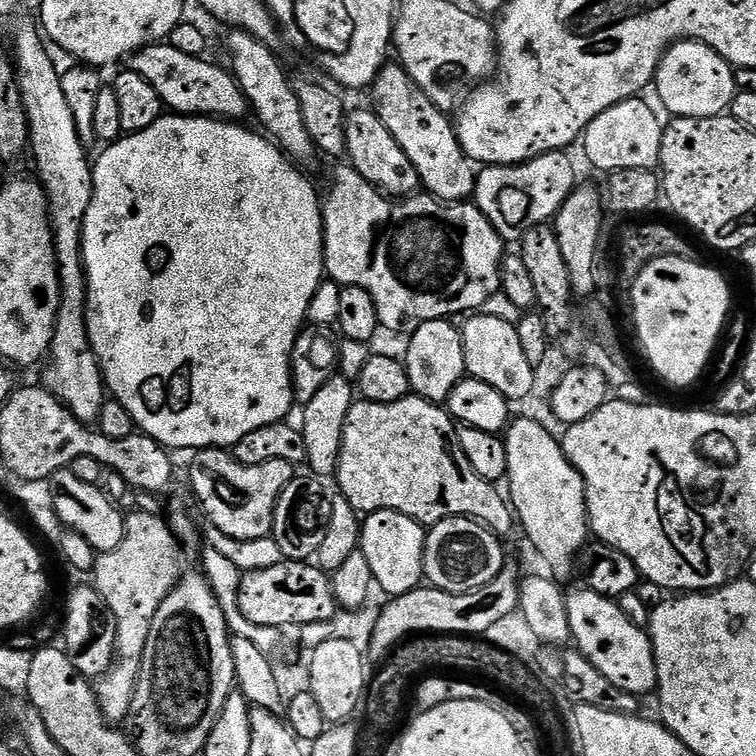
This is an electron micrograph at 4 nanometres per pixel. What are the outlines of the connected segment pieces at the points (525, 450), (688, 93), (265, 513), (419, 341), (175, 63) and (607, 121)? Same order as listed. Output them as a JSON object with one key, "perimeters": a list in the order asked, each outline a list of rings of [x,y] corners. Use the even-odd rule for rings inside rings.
{"perimeters":[[[[513,419],[503,441],[508,459],[506,492],[515,519],[524,527],[533,550],[552,567],[551,575],[564,582],[573,575],[576,555],[590,540],[584,480],[566,458],[561,441],[536,420]]],[[[681,40],[672,45],[668,52],[660,59],[660,65],[656,71],[654,89],[660,95],[664,108],[673,117],[685,116],[686,118],[710,118],[711,116],[723,116],[732,107],[732,100],[736,97],[736,74],[733,65],[729,64],[710,46],[701,44],[698,40]]],[[[201,448],[195,453],[192,469],[188,476],[192,479],[192,492],[200,499],[204,507],[207,523],[214,525],[230,538],[250,540],[266,539],[272,535],[274,522],[274,506],[278,506],[278,498],[282,490],[286,490],[288,483],[294,479],[294,466],[285,460],[271,460],[262,462],[262,466],[242,466],[242,462],[234,459],[231,451],[223,448]]],[[[445,318],[415,325],[407,337],[408,349],[402,353],[412,392],[423,400],[441,406],[447,405],[454,386],[458,386],[458,382],[465,379],[468,370],[464,357],[464,333],[457,325],[455,328],[452,324],[455,323]]],[[[167,42],[151,44],[145,48],[139,48],[130,58],[131,71],[142,74],[154,90],[158,90],[158,98],[164,103],[165,109],[182,116],[210,116],[229,122],[243,121],[243,116],[249,115],[250,109],[248,99],[242,94],[242,90],[236,84],[236,78],[227,67],[215,68],[208,61],[208,58],[191,56],[190,54],[181,54],[174,50],[174,46]]],[[[644,98],[623,100],[618,106],[610,106],[598,118],[590,122],[584,132],[582,145],[588,160],[604,174],[611,174],[627,168],[655,169],[660,162],[664,124]]]]}

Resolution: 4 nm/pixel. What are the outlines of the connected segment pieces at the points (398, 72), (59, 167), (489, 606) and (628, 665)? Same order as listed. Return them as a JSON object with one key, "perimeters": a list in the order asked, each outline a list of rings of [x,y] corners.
{"perimeters":[[[[399,62],[385,63],[376,75],[370,95],[371,107],[378,118],[382,118],[386,130],[394,134],[398,146],[402,146],[410,162],[414,162],[414,170],[418,170],[423,191],[445,204],[471,201],[478,172],[458,142],[449,113],[434,106],[434,102],[430,102],[430,98],[418,90],[414,78],[410,78],[408,71]]],[[[33,24],[17,26],[10,56],[16,65],[16,81],[22,90],[22,102],[28,115],[30,157],[36,163],[34,176],[48,199],[48,221],[52,223],[56,274],[60,279],[60,305],[42,384],[70,409],[74,418],[88,426],[99,421],[106,399],[100,361],[94,354],[88,333],[88,276],[84,273],[82,250],[86,210],[90,210],[92,197],[92,164],[90,156],[88,160],[89,149],[80,141],[78,126],[74,126],[74,114],[70,114],[70,106],[62,95],[61,69],[52,61],[41,29]]],[[[509,555],[504,561],[502,570],[486,582],[486,586],[478,586],[470,589],[469,592],[443,592],[440,588],[431,586],[421,586],[415,588],[412,592],[407,592],[401,596],[393,596],[387,602],[388,605],[380,612],[380,617],[376,620],[376,625],[372,628],[372,637],[366,644],[366,652],[369,657],[372,656],[376,662],[383,661],[401,642],[415,637],[417,634],[459,634],[461,636],[479,637],[481,634],[488,634],[495,624],[500,624],[503,620],[508,620],[511,616],[517,615],[520,607],[520,581],[522,571],[520,572],[520,560],[516,556]]],[[[581,587],[579,591],[569,591],[564,601],[575,647],[618,690],[639,698],[644,698],[647,692],[655,693],[658,672],[651,636],[645,629],[634,626],[626,614],[622,614],[617,601],[602,594],[594,594],[586,587]]]]}

